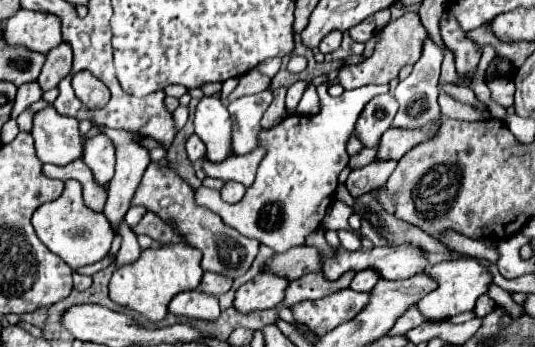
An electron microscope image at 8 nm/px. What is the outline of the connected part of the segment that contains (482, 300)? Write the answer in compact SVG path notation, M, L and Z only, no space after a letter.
M484 294L479 297L475 306L475 315L476 317L485 317L489 313L491 313L496 307L496 303L487 295Z

